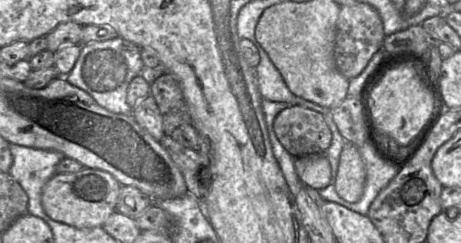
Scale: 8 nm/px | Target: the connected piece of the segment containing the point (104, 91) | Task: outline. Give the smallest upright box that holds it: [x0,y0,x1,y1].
[64,36,143,115]

